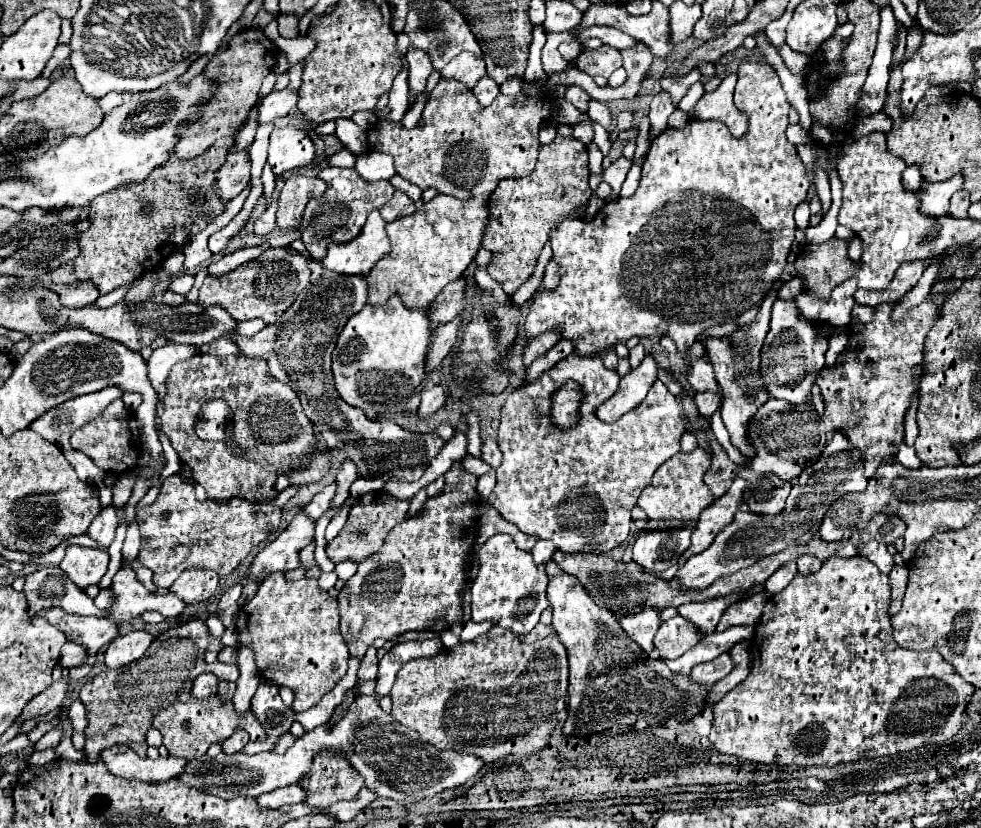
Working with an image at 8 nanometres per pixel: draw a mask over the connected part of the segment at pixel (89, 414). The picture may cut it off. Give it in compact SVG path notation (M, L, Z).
M105 387L91 395L81 395L71 399L69 403L61 403L49 411L49 415L41 415L37 423L33 423L33 431L37 431L43 439L57 443L57 447L71 449L69 440L71 433L99 415L113 399L119 399L123 393L117 387Z

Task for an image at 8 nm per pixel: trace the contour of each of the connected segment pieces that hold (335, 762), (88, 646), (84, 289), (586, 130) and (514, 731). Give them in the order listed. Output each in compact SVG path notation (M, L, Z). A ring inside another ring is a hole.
M319 753L301 787L307 791L307 805L331 807L337 801L355 799L363 779L343 755Z
M47 609L37 613L45 617L49 623L53 623L59 631L67 635L67 641L73 641L81 645L87 651L87 661L83 665L70 670L70 687L67 695L73 691L73 686L77 679L85 677L95 665L95 655L97 651L111 643L115 637L119 637L119 625L109 621L109 619L97 619L97 617L81 617L81 615L69 615L63 609Z
M85 281L85 283L73 283L73 285L55 285L55 283L49 283L45 287L51 289L51 291L55 291L59 295L61 303L67 305L69 309L89 307L99 297L97 287L93 287L93 283L89 283L89 281Z
M583 122L574 126L573 137L588 146L593 142L594 131L588 122Z
M493 625L485 635L471 643L457 643L451 649L443 647L433 657L405 663L389 693L393 699L391 715L401 725L417 731L423 741L437 749L471 753L483 761L497 761L511 753L531 755L547 745L559 721L557 715L565 709L567 669L567 651L557 637L527 645L511 631L505 631L505 627Z

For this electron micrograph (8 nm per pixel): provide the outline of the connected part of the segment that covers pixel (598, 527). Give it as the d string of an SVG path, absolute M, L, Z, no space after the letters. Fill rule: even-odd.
M571 353L557 365L553 365L549 371L545 371L539 379L513 391L501 407L497 443L503 453L503 463L497 469L497 485L489 497L479 497L477 517L481 519L487 507L495 507L503 519L515 523L523 533L539 539L549 539L563 553L597 553L611 551L617 545L621 545L629 537L631 509L637 505L637 497L641 495L643 487L651 481L657 467L661 467L661 463L665 463L681 451L679 441L681 435L687 431L687 425L677 397L671 395L661 381L653 383L645 401L637 409L625 413L619 421L611 425L601 423L595 417L595 407L609 399L617 391L617 385L617 371L609 371L599 355L583 357ZM569 379L579 383L585 395L579 407L581 421L573 431L557 431L557 427L553 427L553 421L549 419L551 397L553 391L559 391L561 385Z

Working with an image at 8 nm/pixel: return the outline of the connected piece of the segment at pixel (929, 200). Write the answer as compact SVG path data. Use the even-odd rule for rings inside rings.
M955 175L943 183L925 183L925 187L921 187L919 195L919 207L921 213L925 213L925 217L941 217L947 215L949 209L949 199L955 191L959 191L963 185L963 175Z

